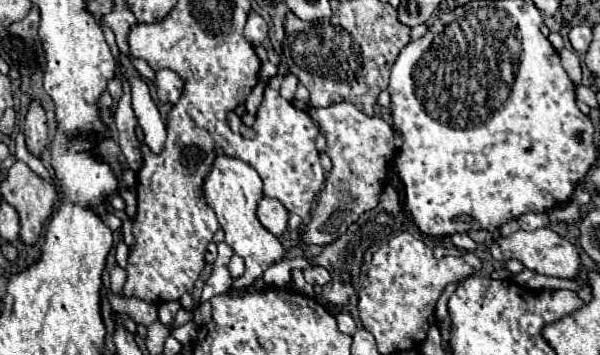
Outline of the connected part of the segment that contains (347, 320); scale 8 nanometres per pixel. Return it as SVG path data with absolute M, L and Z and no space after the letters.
M341 312L341 314L337 314L335 316L337 318L337 324L339 324L339 330L343 332L343 334L349 334L349 336L353 336L355 334L355 320L347 314L347 312Z

